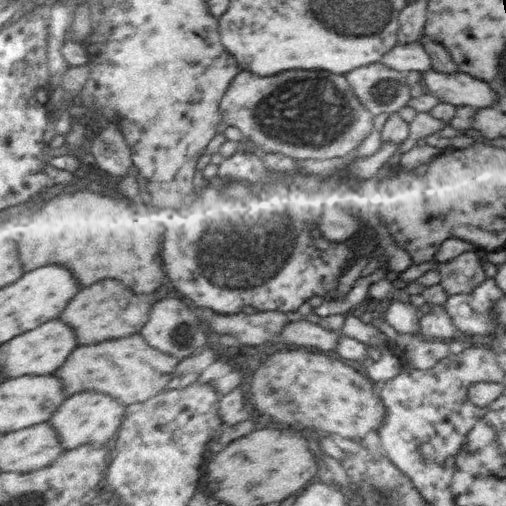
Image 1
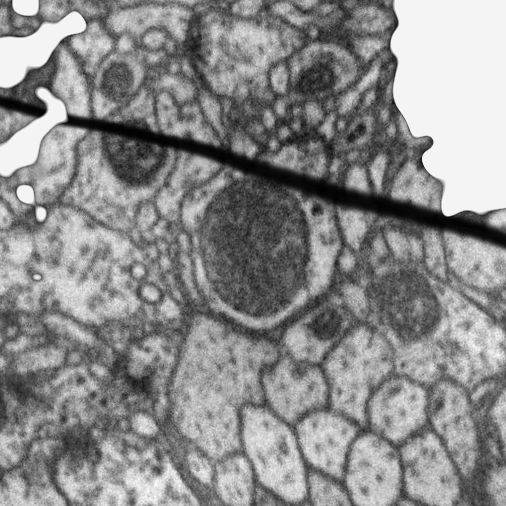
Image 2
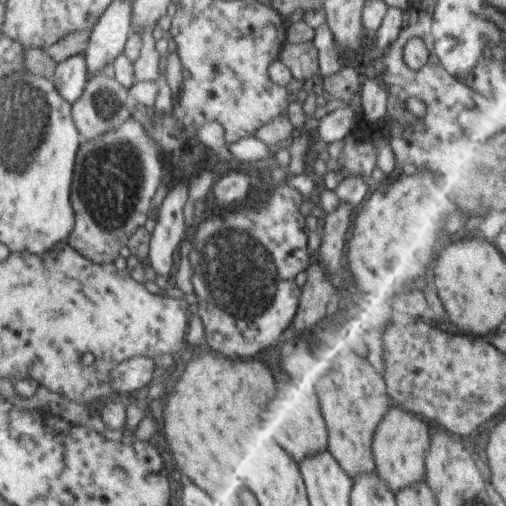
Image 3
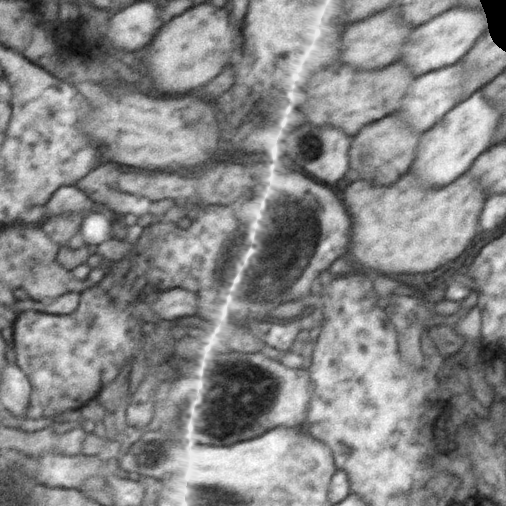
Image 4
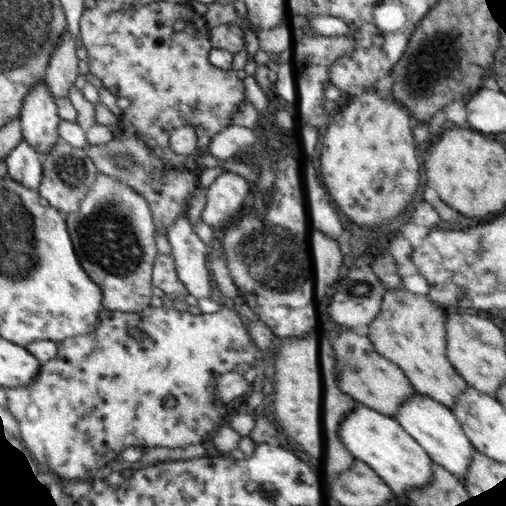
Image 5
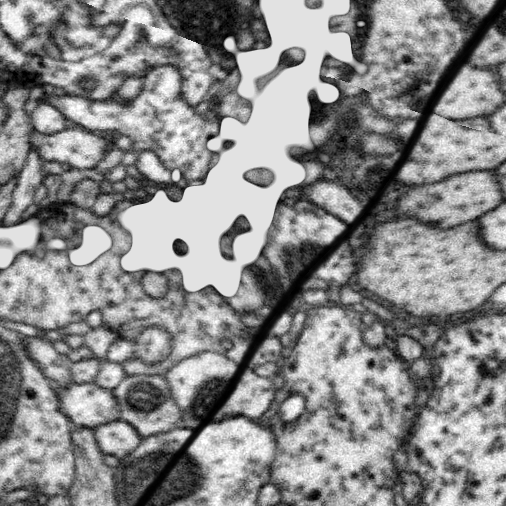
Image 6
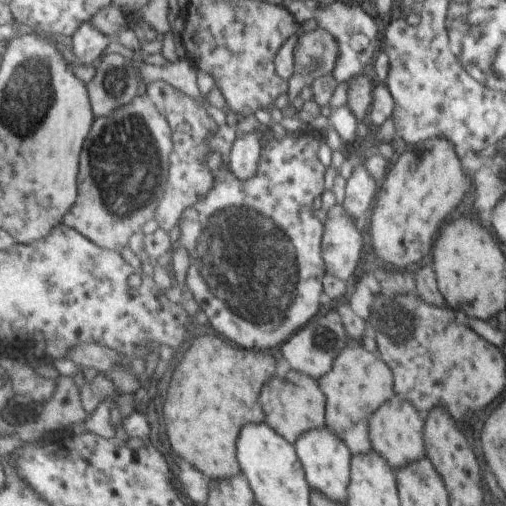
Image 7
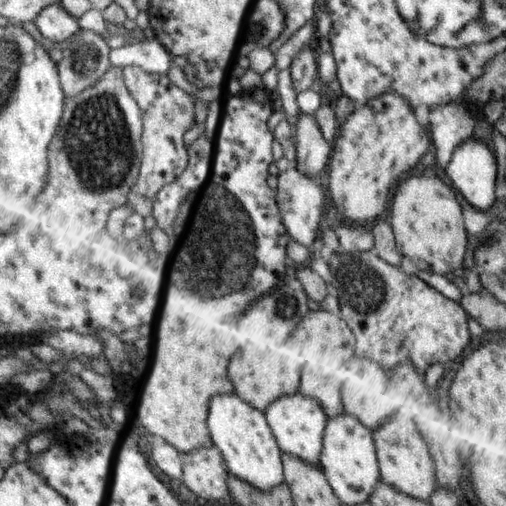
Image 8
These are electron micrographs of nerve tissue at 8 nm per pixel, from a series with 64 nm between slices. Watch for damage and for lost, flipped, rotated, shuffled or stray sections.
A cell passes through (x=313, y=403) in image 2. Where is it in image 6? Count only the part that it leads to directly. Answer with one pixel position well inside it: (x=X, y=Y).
(x=461, y=200)

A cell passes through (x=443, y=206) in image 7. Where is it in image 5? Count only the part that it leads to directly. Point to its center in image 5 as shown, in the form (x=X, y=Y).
(x=369, y=164)

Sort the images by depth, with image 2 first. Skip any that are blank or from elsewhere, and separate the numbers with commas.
2, 8, 7, 4, 1, 3, 5, 6

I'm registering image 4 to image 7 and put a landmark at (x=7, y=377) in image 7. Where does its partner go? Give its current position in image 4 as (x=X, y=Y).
(x=462, y=427)

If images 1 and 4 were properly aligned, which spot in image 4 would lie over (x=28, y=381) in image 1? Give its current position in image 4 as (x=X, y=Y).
(x=446, y=60)

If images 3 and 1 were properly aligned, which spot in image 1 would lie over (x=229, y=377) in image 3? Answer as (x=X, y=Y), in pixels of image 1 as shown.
(x=139, y=248)

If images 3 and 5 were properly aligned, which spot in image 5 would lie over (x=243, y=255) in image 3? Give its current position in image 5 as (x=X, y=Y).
(x=271, y=236)

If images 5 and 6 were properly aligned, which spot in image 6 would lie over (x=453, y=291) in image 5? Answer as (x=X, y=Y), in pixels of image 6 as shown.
(x=407, y=96)

